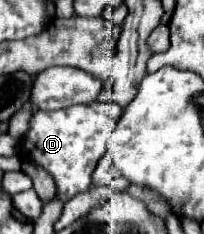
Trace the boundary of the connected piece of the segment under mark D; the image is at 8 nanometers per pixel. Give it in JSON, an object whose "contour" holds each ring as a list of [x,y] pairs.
{"contour":[[[113,102],[79,104],[55,112],[35,112],[29,132],[21,142],[21,156],[43,166],[57,184],[57,196],[67,202],[79,192],[91,188],[91,174],[97,162],[107,154],[107,142],[112,140],[115,124],[119,122],[121,108]]]}

